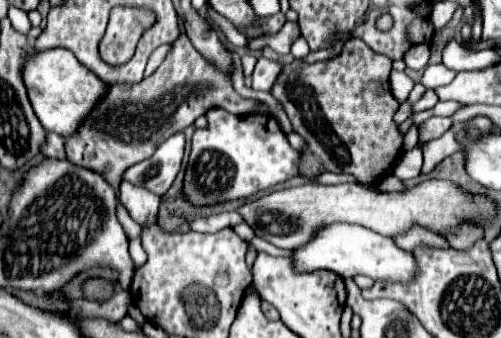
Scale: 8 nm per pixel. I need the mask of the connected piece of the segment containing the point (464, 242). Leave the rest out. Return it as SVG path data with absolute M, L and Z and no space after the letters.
M462 223L456 233L448 233L443 236L448 239L452 248L466 250L471 248L477 240L484 238L484 230L474 223Z

